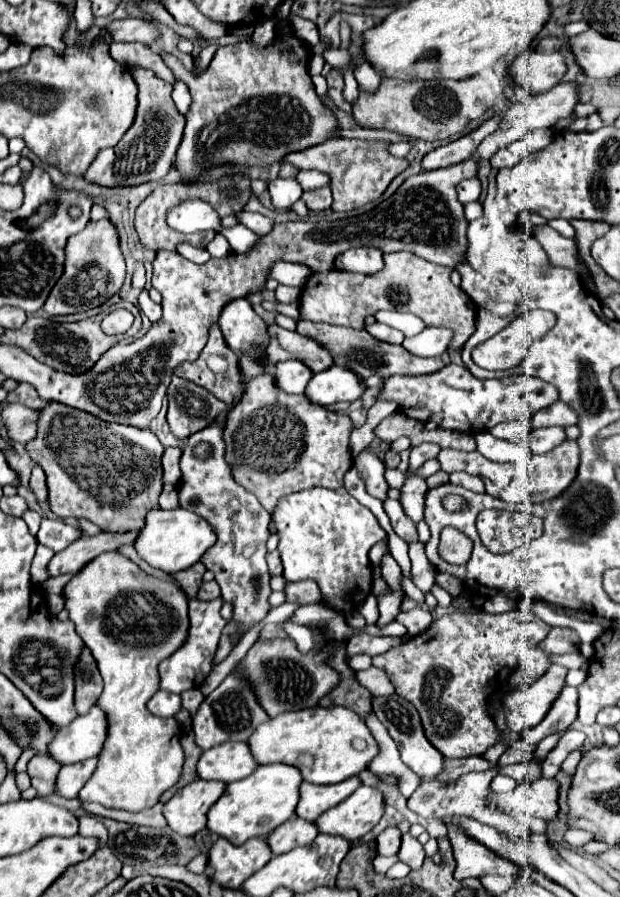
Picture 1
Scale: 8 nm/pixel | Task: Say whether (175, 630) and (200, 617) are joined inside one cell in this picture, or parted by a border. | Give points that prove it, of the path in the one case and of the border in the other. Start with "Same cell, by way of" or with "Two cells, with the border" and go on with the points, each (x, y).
Two cells, with the border (160, 690), (158, 666), (181, 647), (188, 635), (190, 625), (188, 599)

